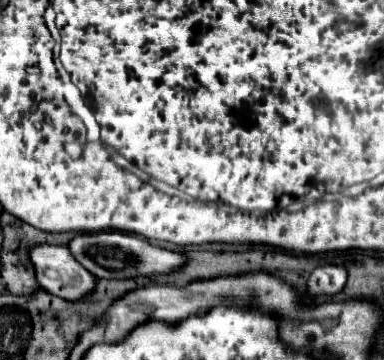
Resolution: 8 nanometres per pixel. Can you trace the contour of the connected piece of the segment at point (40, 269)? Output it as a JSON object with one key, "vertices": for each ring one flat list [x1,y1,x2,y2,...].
{"vertices":[[41,244,31,250,31,262,43,290,63,300,79,300,79,296,87,296,91,288,97,288,97,278,65,246]]}

